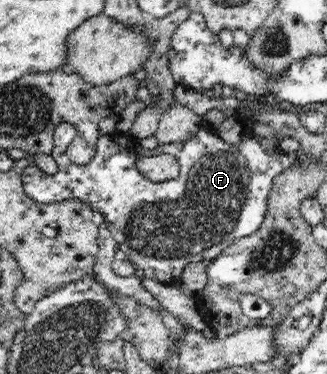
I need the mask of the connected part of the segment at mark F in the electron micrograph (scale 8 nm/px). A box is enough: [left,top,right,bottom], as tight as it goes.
[21,123,294,284]

